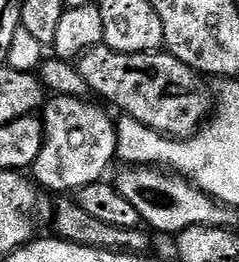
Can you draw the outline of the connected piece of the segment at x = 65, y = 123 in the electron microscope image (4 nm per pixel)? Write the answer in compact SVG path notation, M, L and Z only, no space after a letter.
M65 95L51 101L52 98L42 109L44 142L30 173L37 186L60 193L56 195L72 195L101 180L112 161L117 160L117 122L114 117L112 121L111 115L102 106L95 105L92 99Z

